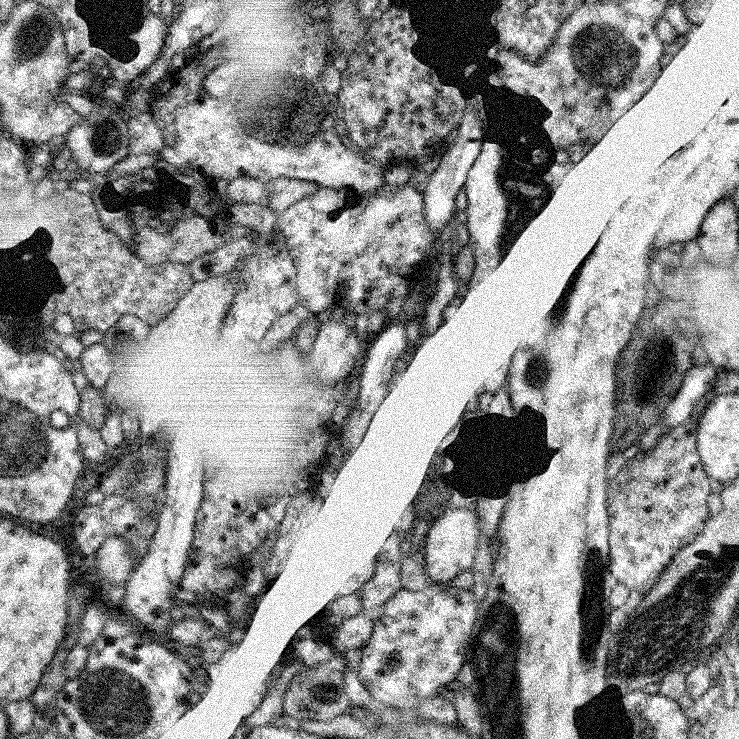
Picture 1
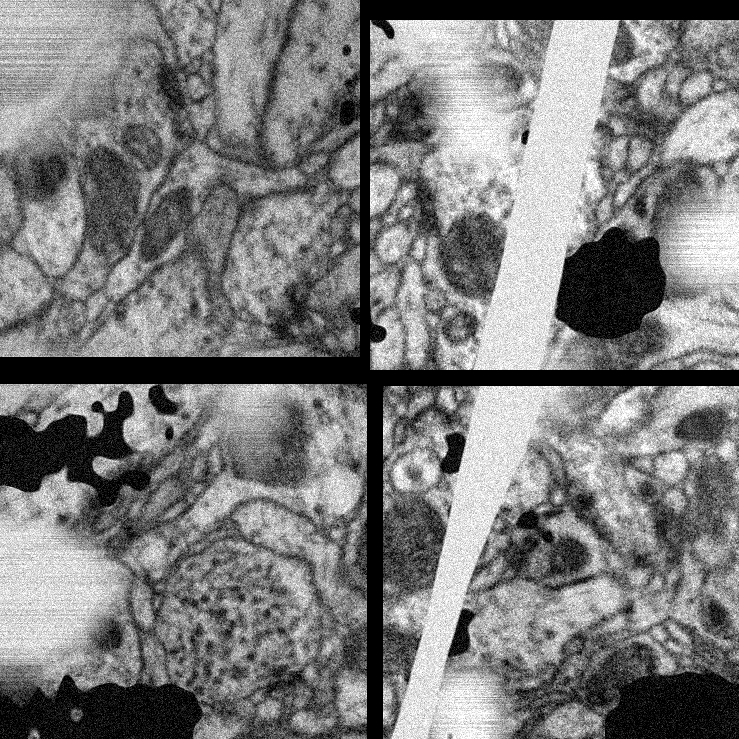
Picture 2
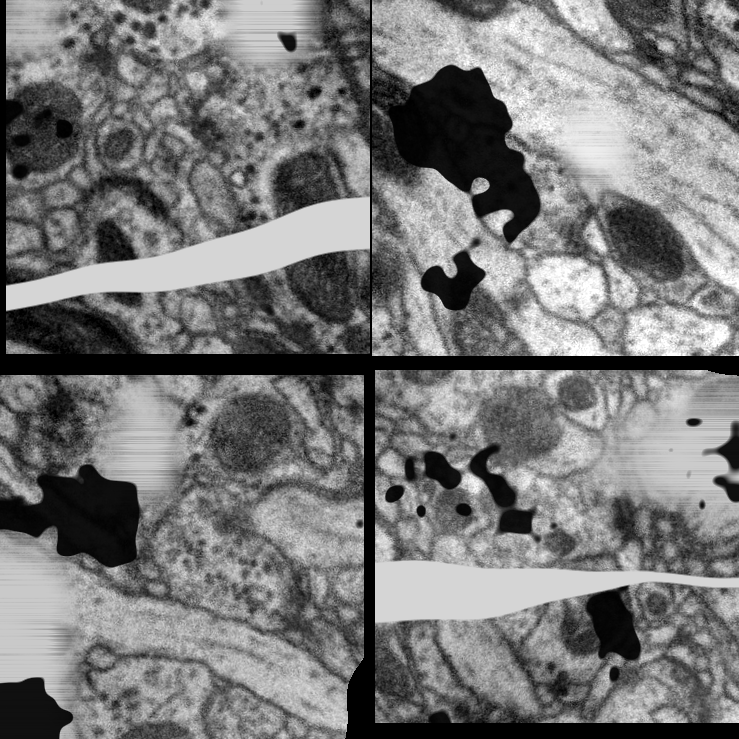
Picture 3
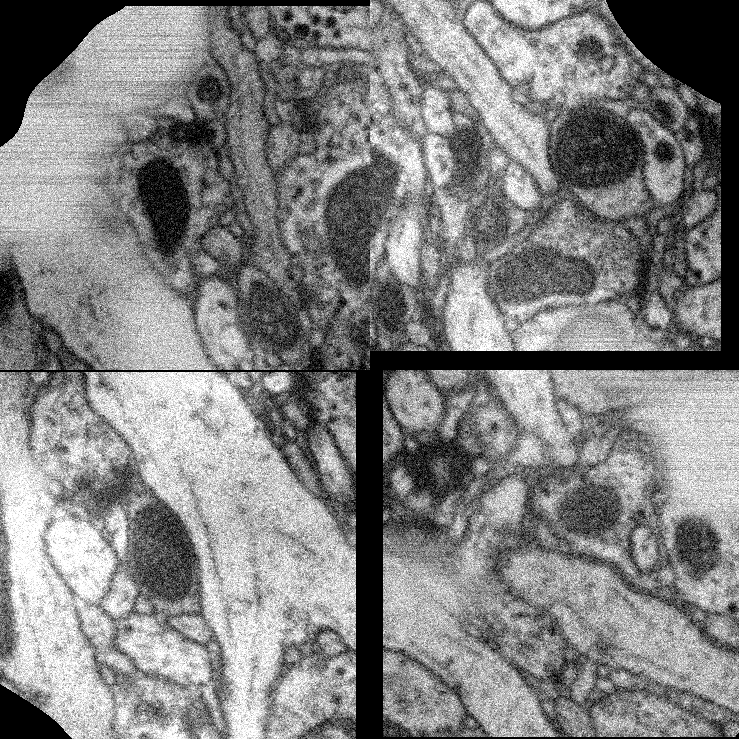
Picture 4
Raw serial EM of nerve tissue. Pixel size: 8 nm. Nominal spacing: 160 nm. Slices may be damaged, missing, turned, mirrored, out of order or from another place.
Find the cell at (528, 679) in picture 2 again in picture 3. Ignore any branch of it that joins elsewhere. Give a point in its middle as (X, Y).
(244, 429)

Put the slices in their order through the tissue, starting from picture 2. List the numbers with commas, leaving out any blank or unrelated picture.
2, 1, 3, 4

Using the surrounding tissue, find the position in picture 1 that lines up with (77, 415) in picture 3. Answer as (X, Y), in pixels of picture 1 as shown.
(341, 268)

